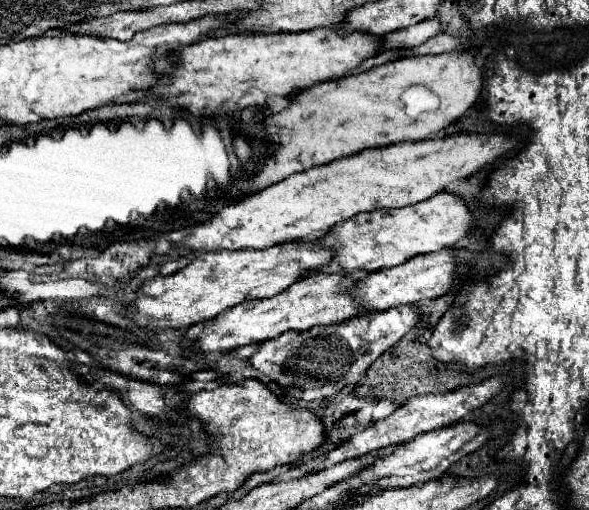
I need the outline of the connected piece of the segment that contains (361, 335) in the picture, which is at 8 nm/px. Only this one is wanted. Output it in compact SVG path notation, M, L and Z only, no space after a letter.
M395 306L377 314L351 316L329 326L315 326L305 332L285 332L275 340L259 344L249 364L285 390L289 400L323 400L339 394L345 386L359 384L365 370L397 340L401 340L417 322L421 310L413 306Z

